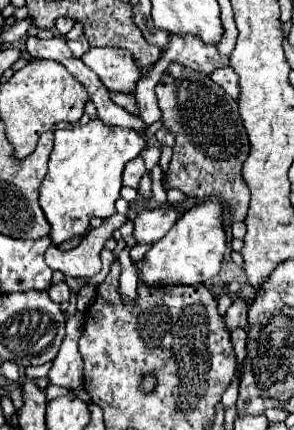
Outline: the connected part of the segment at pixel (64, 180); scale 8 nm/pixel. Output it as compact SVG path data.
M99 117L83 127L57 129L55 147L49 157L49 173L41 183L41 209L51 225L53 245L61 245L89 229L91 217L109 217L115 213L115 201L121 191L121 175L127 161L135 159L147 141L133 129L109 127Z

